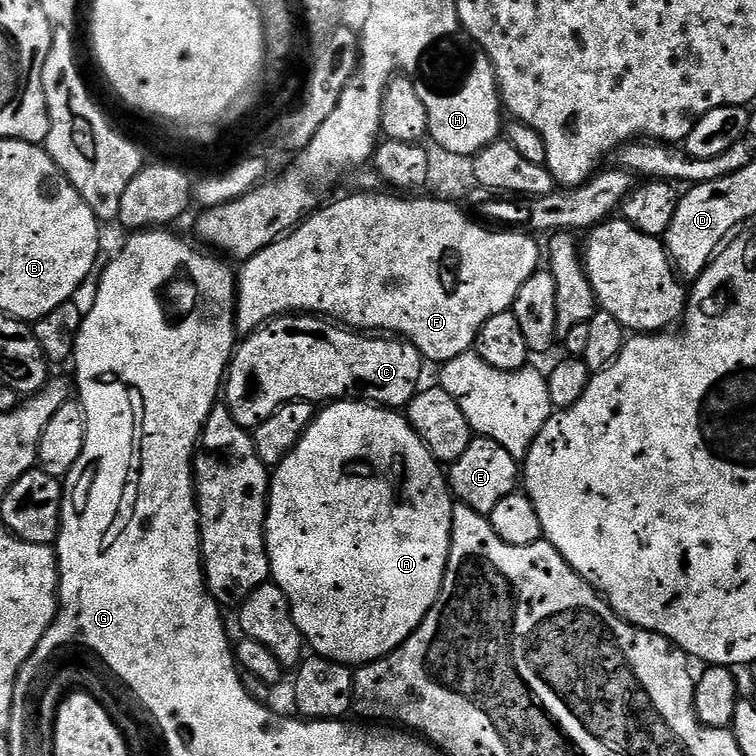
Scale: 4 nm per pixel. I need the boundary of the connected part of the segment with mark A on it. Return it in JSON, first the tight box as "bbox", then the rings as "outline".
{"bbox":[264,400,454,666],"outline":[[[334,400],[317,411],[298,446],[271,473],[268,516],[264,519],[264,541],[272,567],[271,579],[286,594],[294,622],[307,647],[315,655],[336,660],[339,664],[363,666],[389,656],[399,644],[404,644],[406,638],[410,638],[410,634],[414,634],[414,630],[418,630],[422,618],[426,618],[430,606],[434,606],[442,590],[452,545],[453,503],[454,497],[448,487],[445,469],[430,454],[422,438],[418,438],[407,415],[391,408],[381,408],[379,404],[369,404],[366,400]]]}

